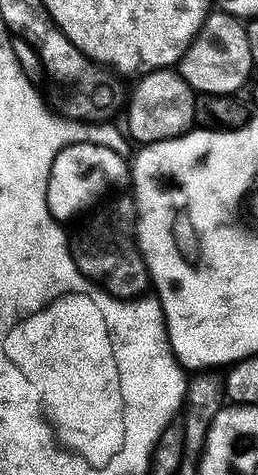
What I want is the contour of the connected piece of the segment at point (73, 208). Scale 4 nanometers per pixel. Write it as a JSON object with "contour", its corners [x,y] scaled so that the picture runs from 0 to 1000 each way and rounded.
{"contour":[[[380,297],[333,301],[260,301],[217,320],[194,347],[194,373],[178,398],[178,423],[205,457],[225,465],[279,461],[357,436],[415,402],[446,394],[492,396],[504,385],[504,343],[484,328],[442,322],[442,314],[411,314]]]}

